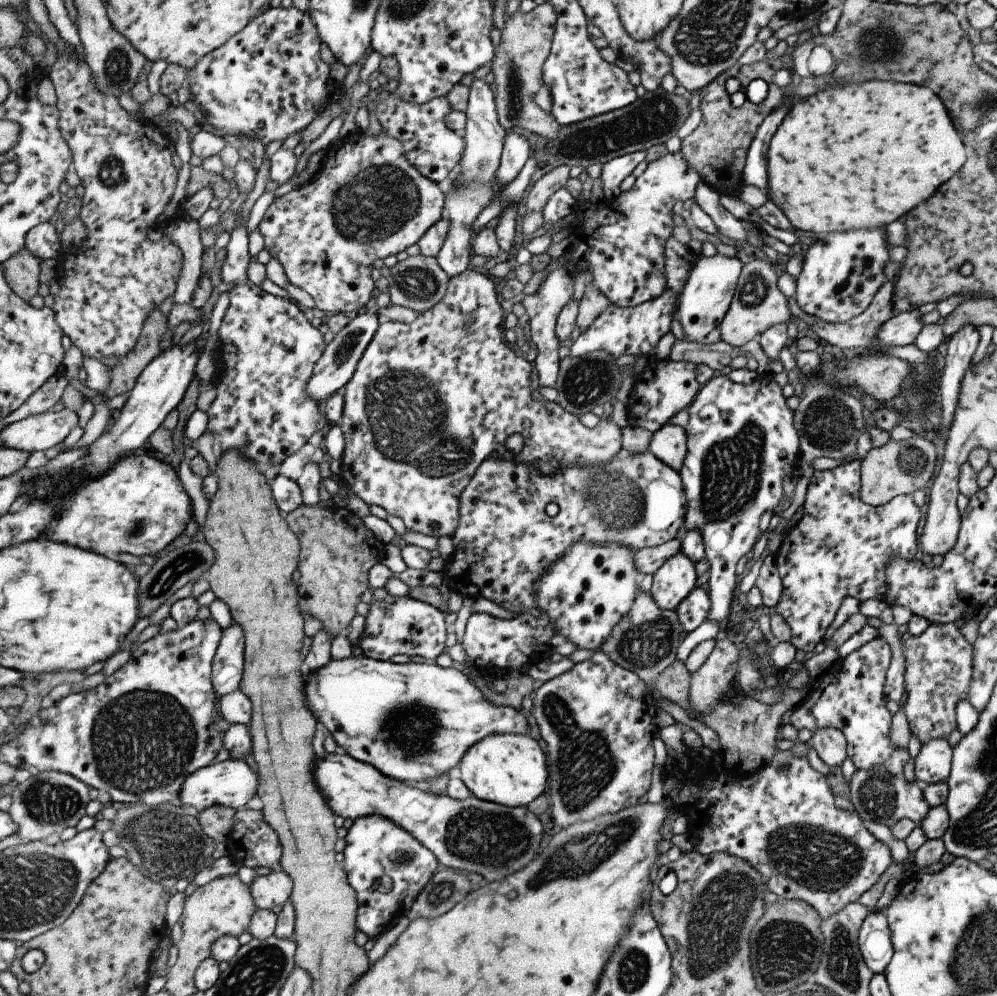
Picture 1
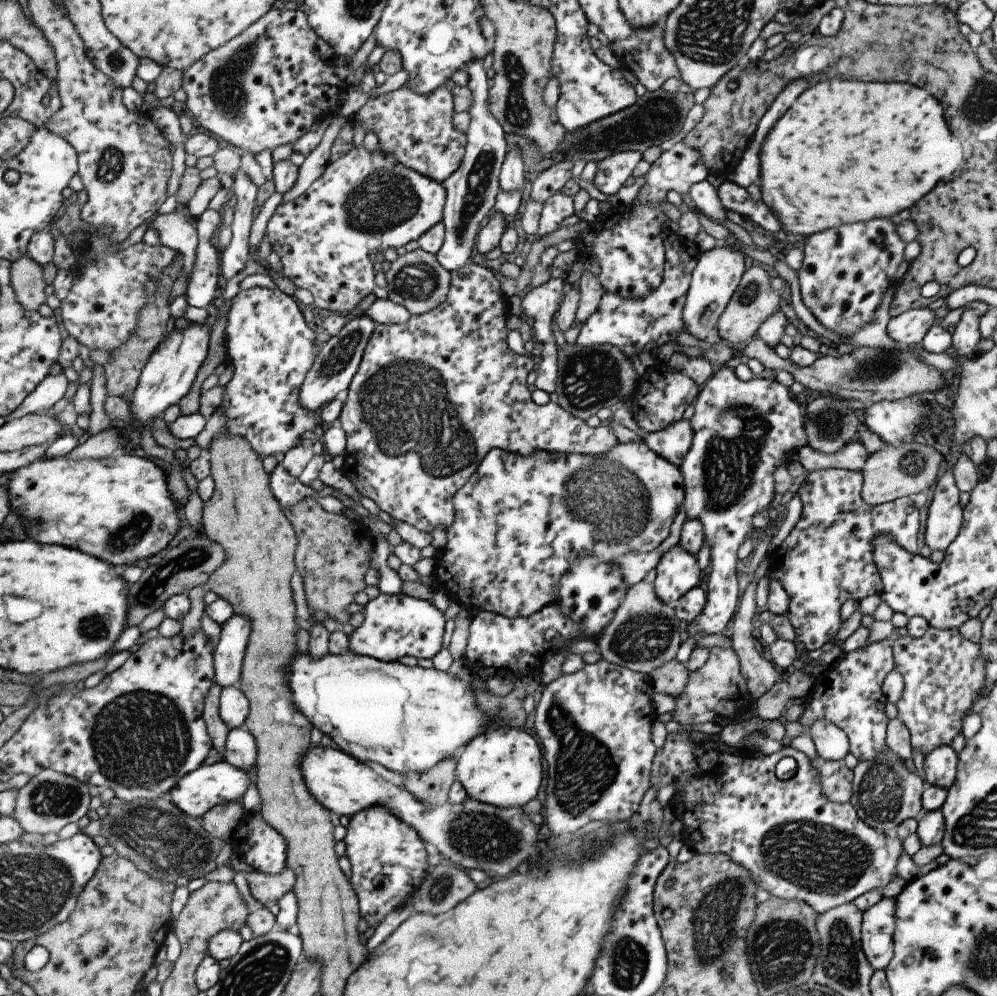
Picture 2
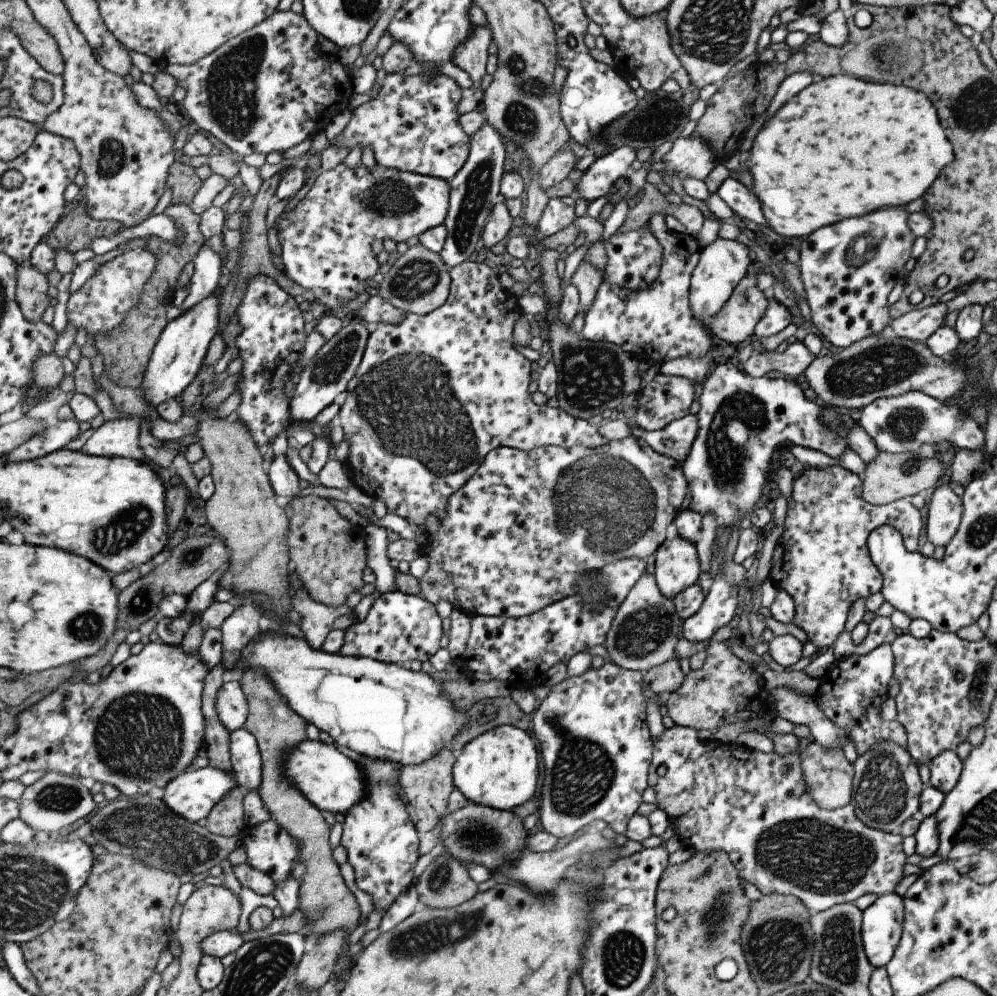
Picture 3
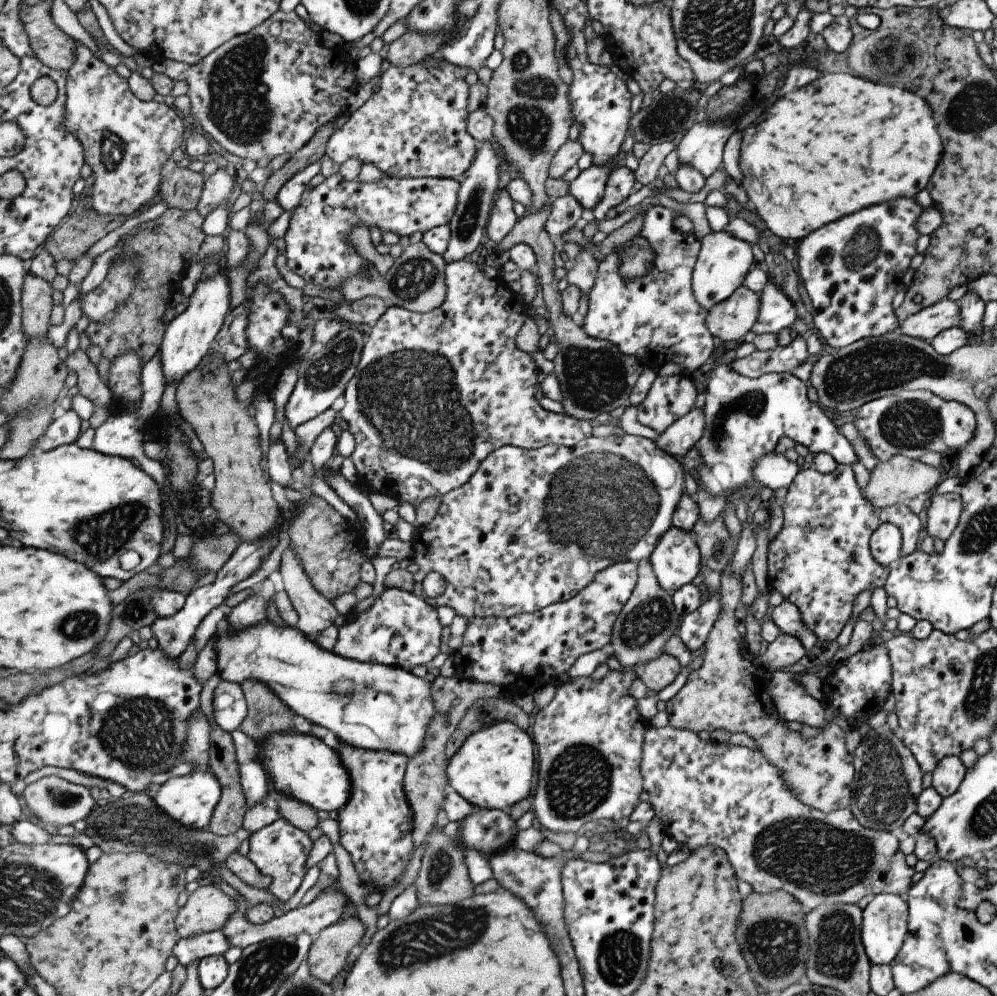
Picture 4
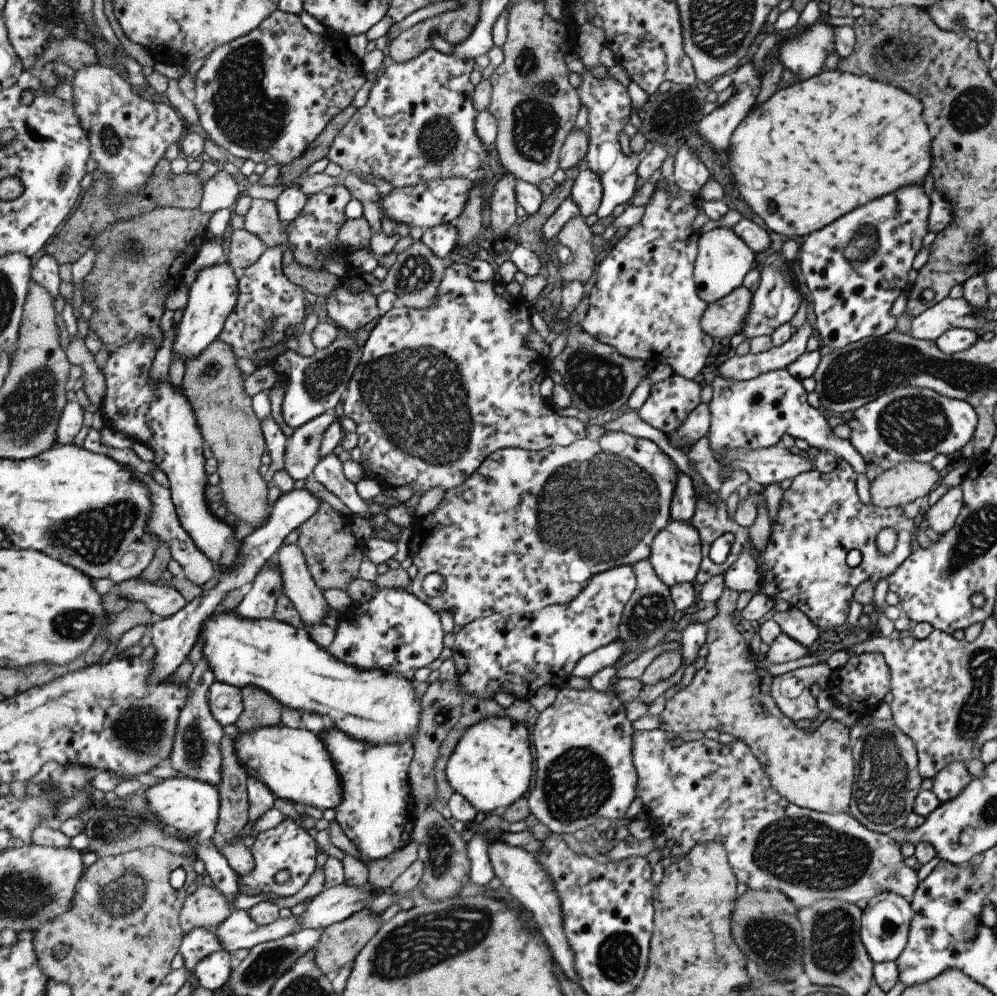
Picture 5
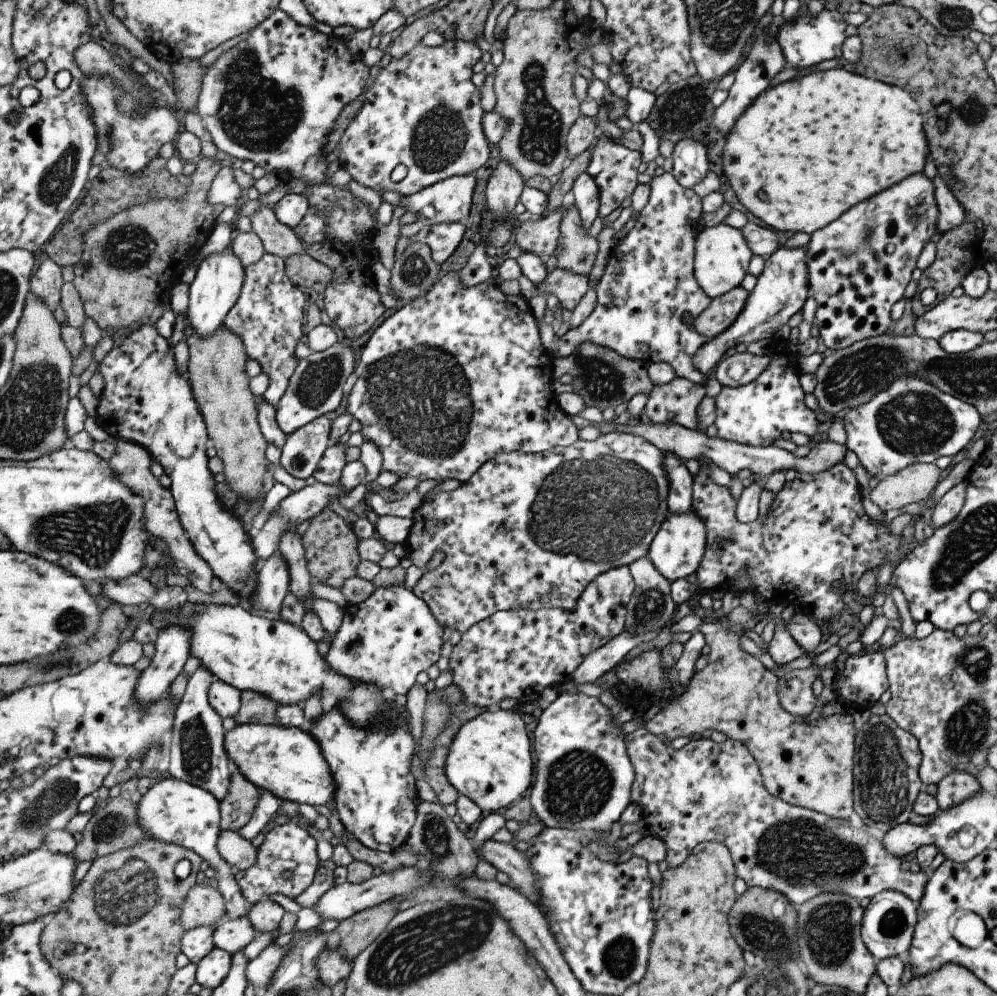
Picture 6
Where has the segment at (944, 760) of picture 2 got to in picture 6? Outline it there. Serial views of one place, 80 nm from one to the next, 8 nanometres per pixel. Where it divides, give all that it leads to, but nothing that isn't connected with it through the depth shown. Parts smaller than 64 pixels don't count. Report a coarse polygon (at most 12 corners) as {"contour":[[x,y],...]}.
{"contour":[[961,771],[936,784],[939,811],[980,792],[977,779]]}

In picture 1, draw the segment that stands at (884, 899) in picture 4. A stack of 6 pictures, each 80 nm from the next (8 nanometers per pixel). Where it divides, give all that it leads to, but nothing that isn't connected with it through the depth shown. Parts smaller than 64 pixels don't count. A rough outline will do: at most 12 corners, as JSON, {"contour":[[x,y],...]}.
{"contour":[[869,911],[858,949],[867,968],[881,973],[892,955],[885,915]]}

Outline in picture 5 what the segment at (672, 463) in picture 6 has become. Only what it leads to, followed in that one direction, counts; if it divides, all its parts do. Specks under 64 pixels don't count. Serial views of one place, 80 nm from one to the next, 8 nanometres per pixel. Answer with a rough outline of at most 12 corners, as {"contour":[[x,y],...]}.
{"contour":[[677,470],[671,519],[690,522],[696,499],[689,475]]}

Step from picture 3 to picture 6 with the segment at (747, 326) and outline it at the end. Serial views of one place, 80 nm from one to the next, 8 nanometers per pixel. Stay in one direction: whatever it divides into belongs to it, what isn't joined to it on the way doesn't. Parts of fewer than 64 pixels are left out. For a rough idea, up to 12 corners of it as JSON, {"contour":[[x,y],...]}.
{"contour":[[741,287],[710,300],[693,320],[708,340],[734,323],[749,294]]}

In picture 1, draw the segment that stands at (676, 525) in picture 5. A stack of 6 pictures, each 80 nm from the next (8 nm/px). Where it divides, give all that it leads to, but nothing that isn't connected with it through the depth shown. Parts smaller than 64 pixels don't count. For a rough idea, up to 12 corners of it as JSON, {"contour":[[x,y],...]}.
{"contour":[[680,550],[652,574],[651,600],[674,608],[695,588]]}

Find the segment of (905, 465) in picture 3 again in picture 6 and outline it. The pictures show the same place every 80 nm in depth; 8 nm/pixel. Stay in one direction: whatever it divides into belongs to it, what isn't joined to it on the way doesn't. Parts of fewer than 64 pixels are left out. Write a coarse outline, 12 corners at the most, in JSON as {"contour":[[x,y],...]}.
{"contour":[[934,463],[909,464],[869,489],[884,514],[929,498]]}

